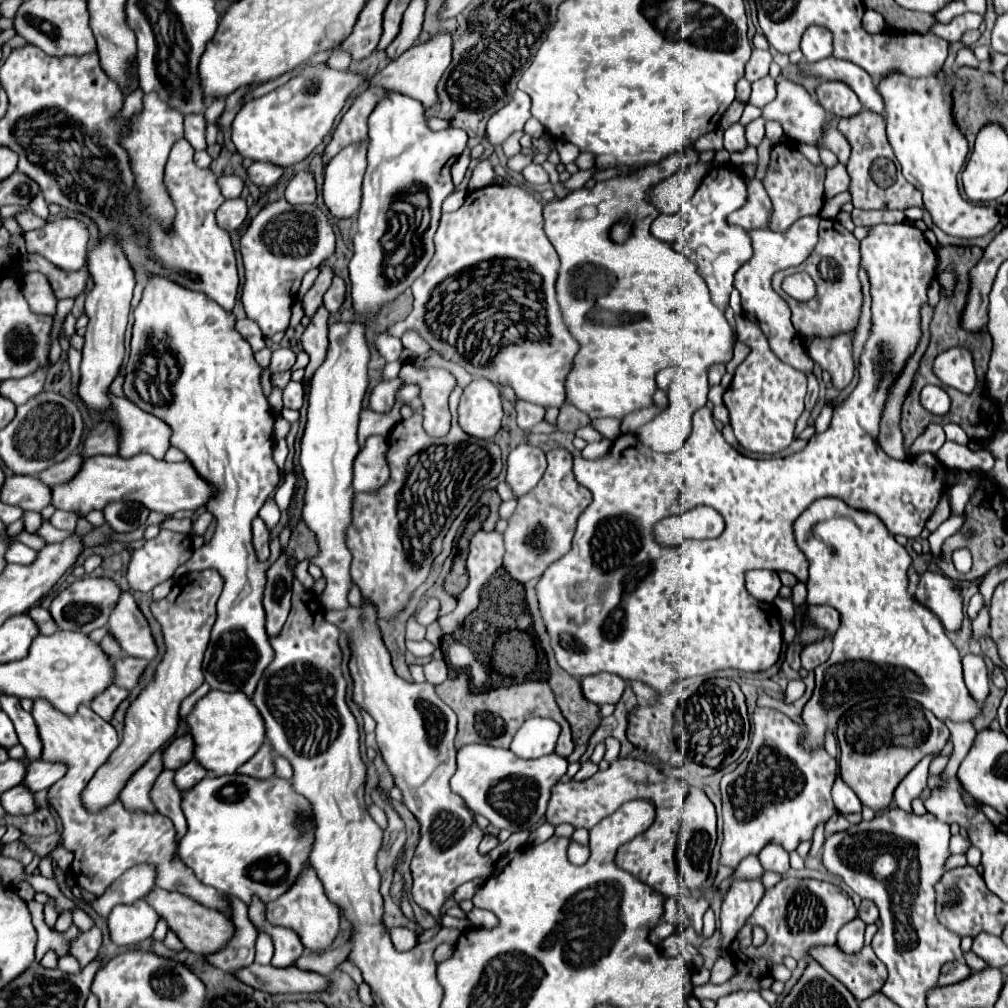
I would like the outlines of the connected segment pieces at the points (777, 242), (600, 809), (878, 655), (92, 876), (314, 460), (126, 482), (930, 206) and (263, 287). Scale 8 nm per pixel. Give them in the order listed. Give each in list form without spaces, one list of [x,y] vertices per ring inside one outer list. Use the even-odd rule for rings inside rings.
[[[806,216],[806,218],[800,218],[796,220],[788,232],[784,234],[778,234],[778,232],[770,232],[768,228],[764,230],[750,230],[750,238],[752,238],[752,248],[754,248],[754,254],[752,258],[740,266],[740,270],[736,272],[736,280],[734,280],[734,288],[740,292],[740,298],[742,298],[742,310],[746,314],[746,318],[750,320],[756,320],[762,328],[762,332],[766,334],[768,338],[768,344],[772,348],[772,352],[786,364],[802,370],[802,372],[810,372],[814,362],[812,358],[808,356],[806,348],[802,342],[794,342],[796,338],[796,330],[790,322],[790,308],[788,304],[772,290],[772,276],[774,272],[782,270],[782,268],[790,268],[790,266],[798,266],[802,264],[810,252],[814,250],[816,242],[818,242],[818,222],[820,218],[818,216]]]
[[[618,758],[616,762],[608,766],[608,770],[598,770],[588,780],[582,780],[582,782],[568,780],[568,782],[554,784],[550,802],[548,802],[548,810],[546,810],[546,822],[552,826],[566,822],[566,824],[572,824],[574,830],[578,828],[590,830],[602,818],[616,812],[616,808],[628,800],[636,800],[636,798],[652,800],[656,806],[656,820],[646,832],[622,844],[616,852],[614,862],[618,864],[618,868],[630,872],[632,876],[636,876],[640,882],[644,882],[646,886],[650,886],[664,898],[672,898],[672,896],[682,896],[684,892],[680,878],[678,878],[674,852],[678,844],[678,830],[680,830],[682,806],[684,806],[686,796],[688,796],[686,782],[664,778],[662,772],[658,772],[654,766],[642,760]]]
[[[822,498],[816,500],[798,518],[798,524],[794,524],[794,534],[798,546],[802,546],[802,552],[810,560],[810,576],[806,582],[808,604],[832,606],[840,614],[840,628],[834,636],[834,650],[830,658],[814,670],[814,696],[802,712],[802,720],[806,724],[806,748],[824,746],[826,728],[834,730],[842,712],[872,696],[912,698],[928,708],[938,720],[950,718],[958,722],[970,722],[980,714],[980,704],[968,694],[964,686],[960,654],[946,636],[942,622],[932,610],[908,594],[908,568],[912,558],[908,556],[906,548],[900,546],[890,532],[886,532],[886,526],[880,520],[870,516],[870,512],[856,512],[854,508],[846,508],[842,500]],[[856,520],[864,520],[864,528],[860,528]]]
[[[36,700],[32,716],[42,740],[42,760],[64,764],[66,776],[48,788],[48,802],[62,820],[62,846],[74,854],[70,872],[76,884],[94,896],[100,896],[112,880],[136,864],[152,864],[156,868],[156,886],[164,890],[176,890],[206,908],[214,908],[230,916],[230,900],[224,892],[202,884],[180,858],[176,858],[176,830],[170,818],[154,812],[128,810],[116,798],[102,812],[88,812],[82,804],[82,790],[92,780],[96,770],[106,764],[114,748],[118,746],[116,730],[110,722],[102,720],[90,710],[90,706],[80,704],[74,716],[62,716],[54,712],[44,700]]]
[[[360,321],[336,322],[328,326],[328,352],[320,368],[312,376],[312,386],[310,386],[310,406],[308,406],[308,422],[306,422],[306,432],[302,438],[302,452],[300,452],[300,464],[304,470],[304,478],[308,480],[306,484],[306,494],[304,494],[304,508],[302,508],[302,518],[306,526],[316,534],[320,552],[312,562],[322,568],[322,574],[326,578],[326,588],[320,594],[324,606],[328,610],[342,610],[348,608],[348,590],[352,584],[350,578],[350,552],[344,544],[346,538],[346,528],[350,526],[350,512],[352,512],[352,496],[354,490],[350,490],[352,484],[352,462],[358,454],[358,416],[362,410],[362,398],[368,386],[366,378],[366,366],[370,360],[371,353],[366,340],[366,326]]]
[[[138,454],[134,458],[120,456],[92,456],[86,458],[72,480],[52,486],[52,506],[56,510],[76,512],[86,516],[90,510],[102,510],[108,502],[138,502],[148,510],[174,514],[178,510],[198,510],[206,504],[214,490],[190,468],[190,462],[164,464],[150,454]]]
[[[886,76],[878,84],[878,92],[882,92],[886,104],[886,132],[904,178],[922,192],[924,210],[928,210],[932,222],[950,236],[980,238],[994,230],[1000,216],[992,206],[968,202],[958,192],[958,172],[966,164],[968,142],[954,124],[952,100],[950,94],[944,94],[944,86],[942,78]]]
[[[282,198],[266,204],[252,218],[248,230],[240,238],[240,254],[244,262],[244,312],[260,326],[264,338],[272,338],[290,324],[292,302],[298,294],[302,276],[322,266],[334,254],[334,230],[316,204],[290,206]]]

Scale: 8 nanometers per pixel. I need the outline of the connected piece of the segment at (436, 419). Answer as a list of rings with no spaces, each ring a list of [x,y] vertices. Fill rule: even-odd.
[[[414,362],[402,364],[398,378],[404,384],[416,384],[420,388],[426,434],[444,436],[450,430],[448,396],[456,386],[456,378],[444,368],[422,368]]]

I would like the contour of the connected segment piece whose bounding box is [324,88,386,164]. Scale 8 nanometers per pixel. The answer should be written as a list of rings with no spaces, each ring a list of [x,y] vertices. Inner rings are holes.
[[[368,88],[364,94],[356,98],[356,102],[350,106],[350,110],[344,114],[342,122],[336,126],[332,134],[332,142],[326,146],[324,164],[328,164],[330,156],[336,156],[342,148],[346,148],[352,142],[364,140],[368,136],[366,120],[370,112],[374,110],[374,104],[386,94],[384,88]]]

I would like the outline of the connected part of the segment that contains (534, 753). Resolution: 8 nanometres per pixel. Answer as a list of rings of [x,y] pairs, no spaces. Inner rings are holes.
[[[530,718],[514,734],[510,750],[518,758],[540,758],[554,752],[560,726],[550,718]]]

